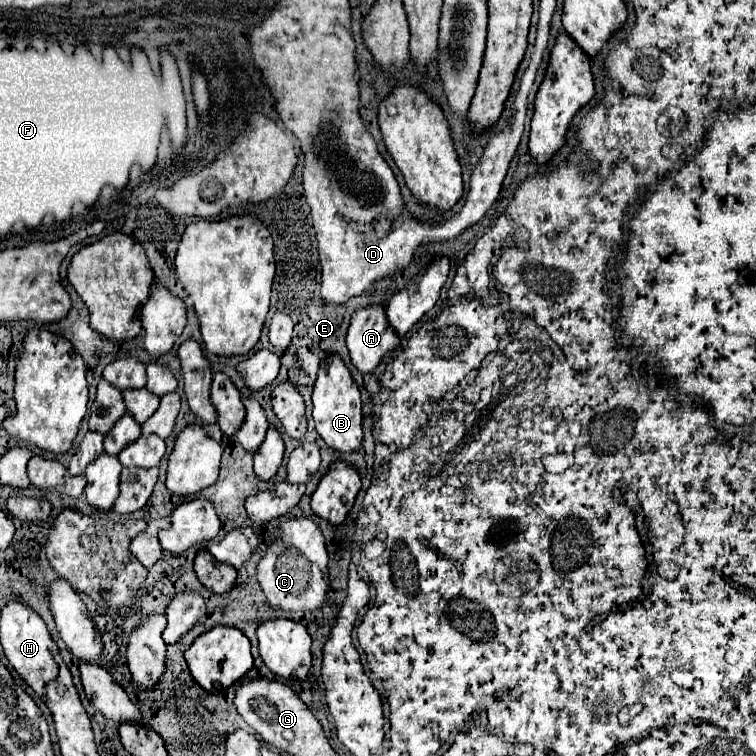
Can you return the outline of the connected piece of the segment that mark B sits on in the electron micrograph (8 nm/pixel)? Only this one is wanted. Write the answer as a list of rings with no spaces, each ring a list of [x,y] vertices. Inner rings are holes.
[[[328,354],[320,362],[318,378],[314,384],[312,392],[312,402],[314,402],[314,422],[316,430],[322,436],[322,440],[334,450],[348,454],[356,452],[362,446],[362,410],[360,410],[360,390],[350,374],[350,370],[344,366],[342,358],[338,354]]]

